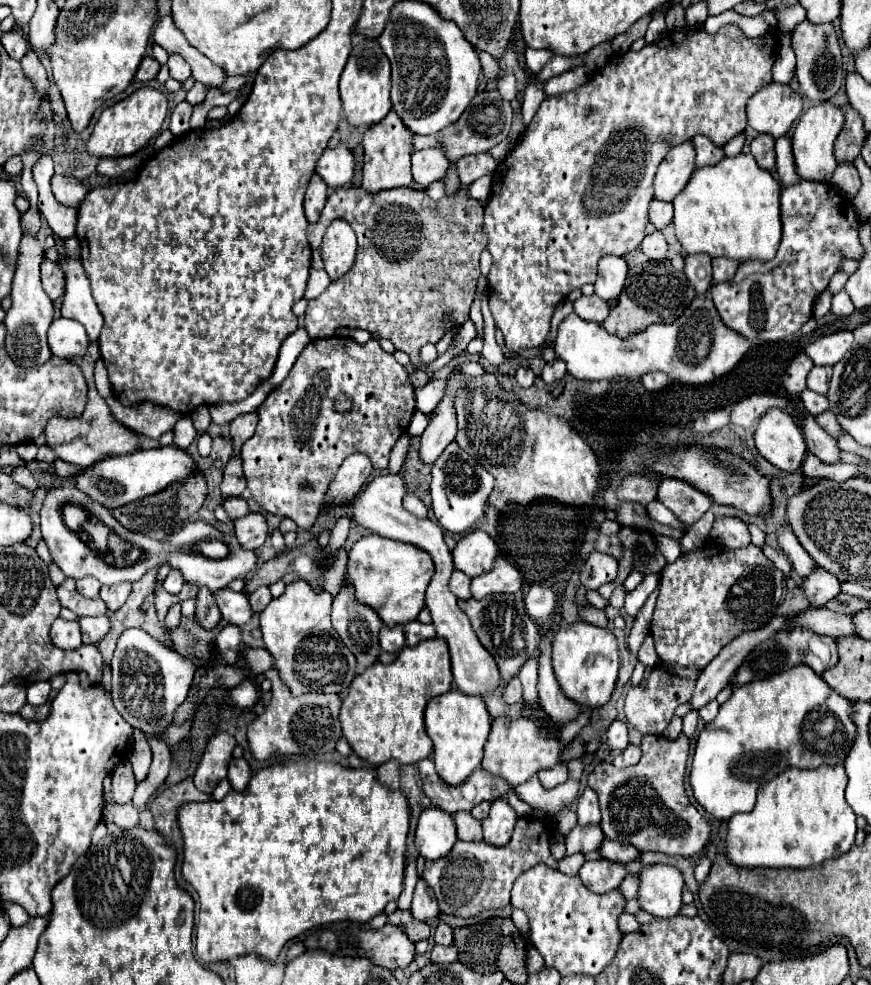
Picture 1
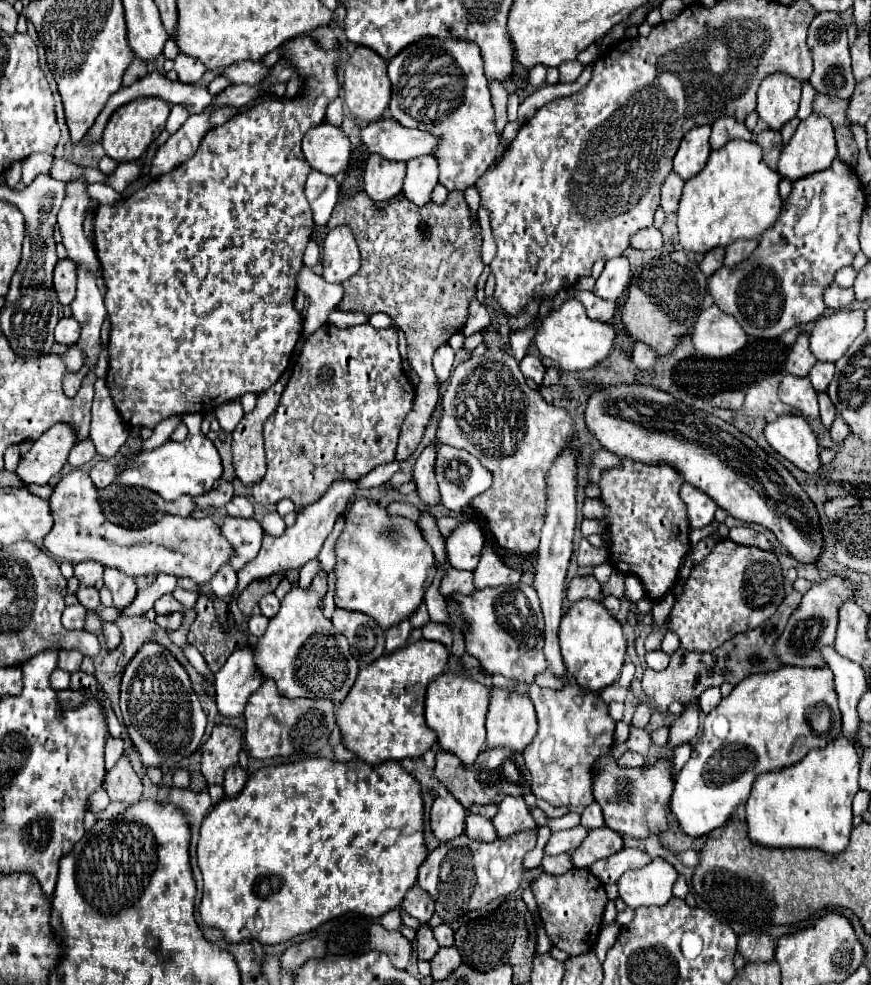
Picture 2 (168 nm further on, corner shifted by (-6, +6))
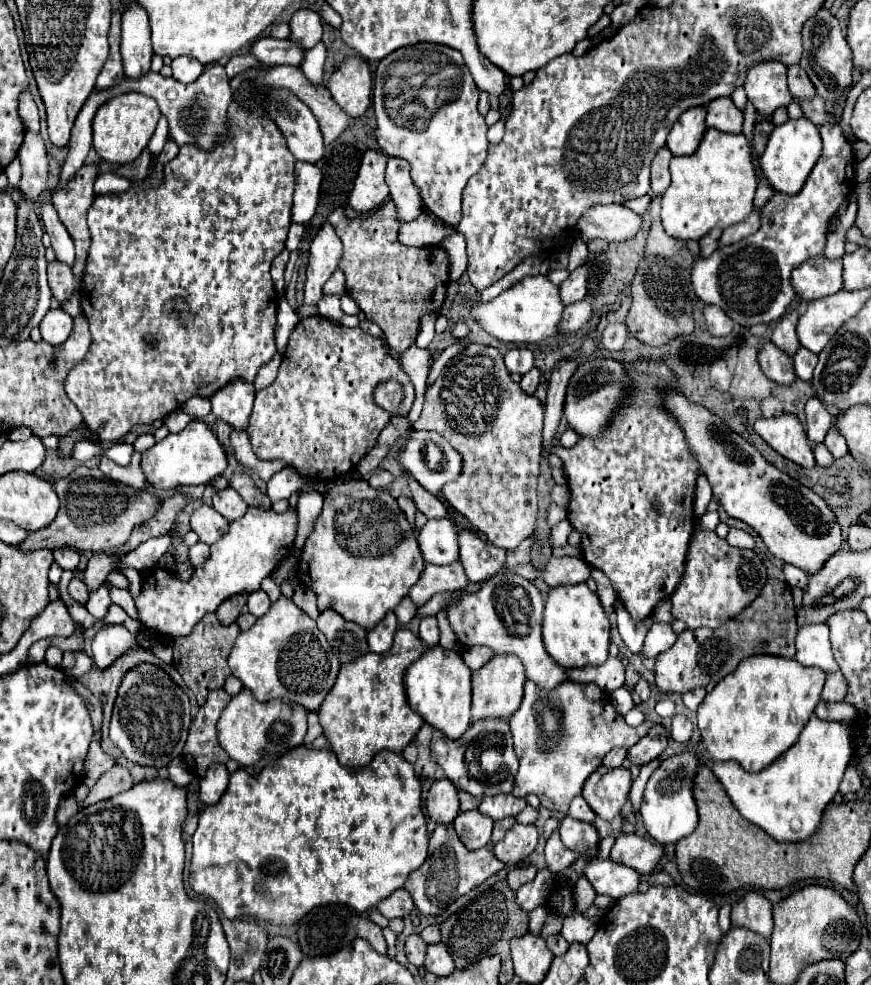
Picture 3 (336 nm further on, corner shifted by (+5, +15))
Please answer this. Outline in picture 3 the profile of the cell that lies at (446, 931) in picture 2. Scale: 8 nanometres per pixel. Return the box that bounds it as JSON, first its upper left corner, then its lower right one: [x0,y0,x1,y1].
[421,925,441,943]

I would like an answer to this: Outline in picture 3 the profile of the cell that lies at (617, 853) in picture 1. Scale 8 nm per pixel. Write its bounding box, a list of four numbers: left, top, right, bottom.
[559,815,599,853]

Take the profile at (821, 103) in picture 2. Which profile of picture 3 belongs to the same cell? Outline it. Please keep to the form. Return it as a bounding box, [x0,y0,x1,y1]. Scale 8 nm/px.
[789,65,815,101]

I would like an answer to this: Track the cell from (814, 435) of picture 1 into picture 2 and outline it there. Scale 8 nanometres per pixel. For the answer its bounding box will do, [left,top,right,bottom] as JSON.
[778,374,818,418]

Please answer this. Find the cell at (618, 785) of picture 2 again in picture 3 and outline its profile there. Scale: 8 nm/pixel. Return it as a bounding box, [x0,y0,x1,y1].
[583,765,633,821]

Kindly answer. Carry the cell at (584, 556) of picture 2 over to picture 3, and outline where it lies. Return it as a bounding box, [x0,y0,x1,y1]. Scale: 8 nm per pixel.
[551,519,573,547]

